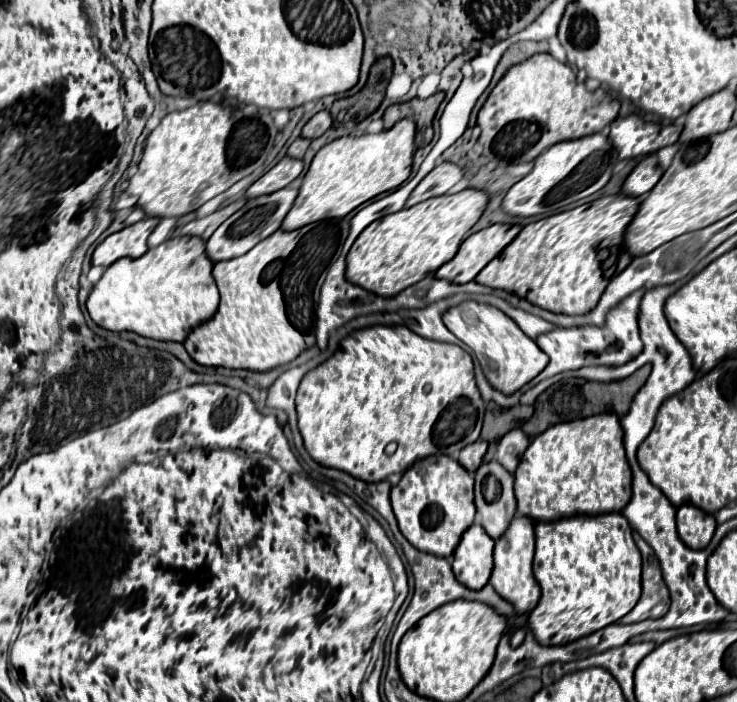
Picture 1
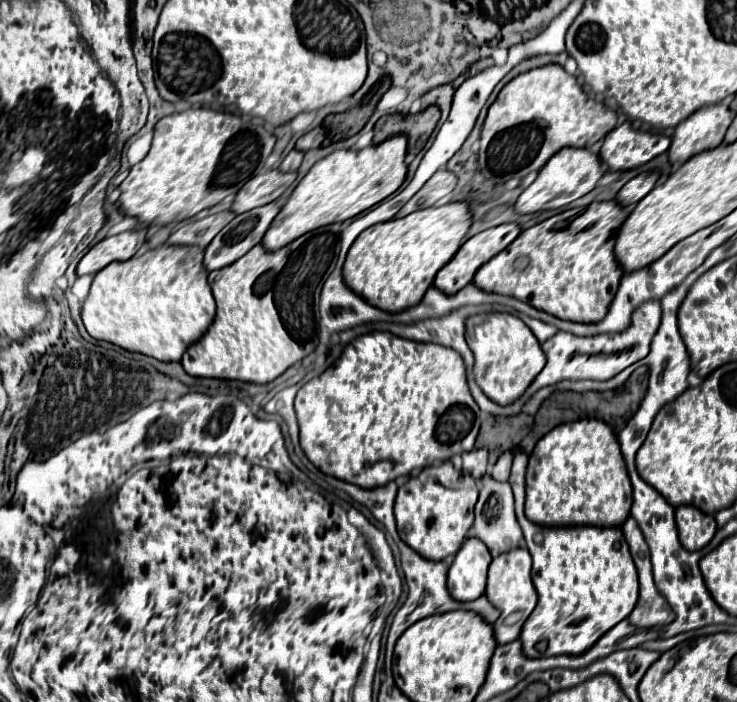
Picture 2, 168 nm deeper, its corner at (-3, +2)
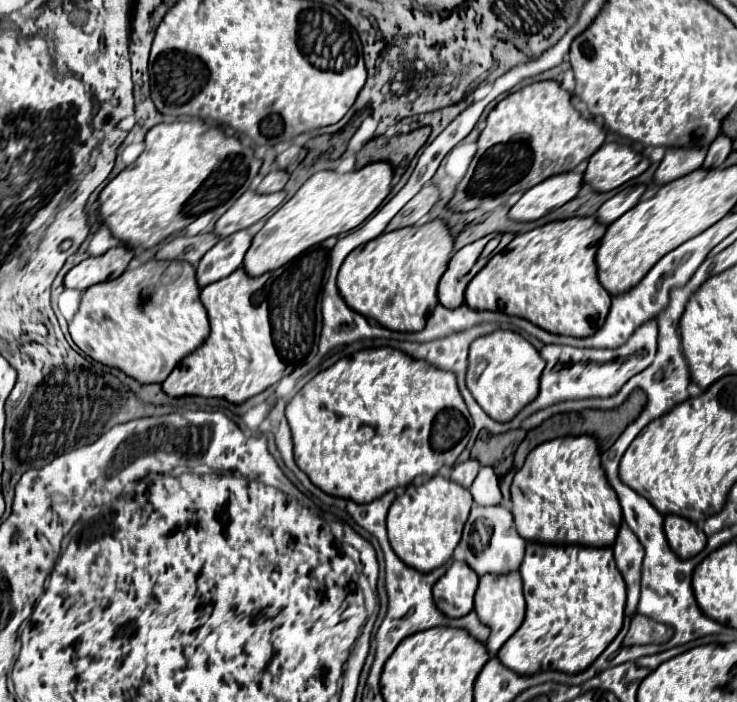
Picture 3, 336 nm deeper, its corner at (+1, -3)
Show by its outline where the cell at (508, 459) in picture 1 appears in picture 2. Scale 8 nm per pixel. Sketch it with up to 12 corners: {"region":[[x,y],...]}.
{"region":[[506,452],[494,464],[490,476],[506,482],[512,466],[512,452]]}

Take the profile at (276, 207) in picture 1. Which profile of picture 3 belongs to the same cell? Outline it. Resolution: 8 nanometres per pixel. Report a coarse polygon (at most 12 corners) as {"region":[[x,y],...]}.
{"region":[[248,229],[220,239],[198,263],[198,285],[228,277],[244,261]]}

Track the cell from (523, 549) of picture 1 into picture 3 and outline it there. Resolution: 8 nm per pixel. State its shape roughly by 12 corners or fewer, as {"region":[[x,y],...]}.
{"region":[[518,571],[482,575],[474,599],[496,655],[526,615]]}

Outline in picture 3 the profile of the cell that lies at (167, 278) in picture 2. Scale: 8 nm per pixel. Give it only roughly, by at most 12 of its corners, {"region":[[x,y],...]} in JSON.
{"region":[[150,259],[88,287],[92,359],[162,383],[210,333],[196,269]]}

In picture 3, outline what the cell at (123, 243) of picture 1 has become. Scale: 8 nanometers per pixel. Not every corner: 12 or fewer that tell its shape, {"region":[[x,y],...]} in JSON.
{"region":[[126,245],[88,257],[66,273],[64,285],[84,291],[126,271]]}

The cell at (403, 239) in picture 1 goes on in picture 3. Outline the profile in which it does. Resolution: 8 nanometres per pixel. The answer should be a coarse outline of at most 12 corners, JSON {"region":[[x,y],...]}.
{"region":[[442,219],[382,233],[344,259],[350,309],[420,331],[454,237]]}

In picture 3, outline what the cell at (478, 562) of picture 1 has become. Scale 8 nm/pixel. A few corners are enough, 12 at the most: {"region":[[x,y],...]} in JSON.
{"region":[[454,561],[434,585],[448,617],[474,607],[478,575]]}

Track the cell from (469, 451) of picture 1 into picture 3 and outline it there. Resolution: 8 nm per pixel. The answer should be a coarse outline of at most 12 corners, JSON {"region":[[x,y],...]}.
{"region":[[476,459],[458,463],[450,479],[468,489],[480,471]]}

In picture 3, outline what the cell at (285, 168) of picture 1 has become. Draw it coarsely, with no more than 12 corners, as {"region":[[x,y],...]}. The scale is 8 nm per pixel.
{"region":[[246,191],[218,221],[228,237],[250,227],[286,199],[286,191]]}

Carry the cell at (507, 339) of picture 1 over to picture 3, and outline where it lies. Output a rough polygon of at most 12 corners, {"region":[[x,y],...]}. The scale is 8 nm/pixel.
{"region":[[520,333],[470,345],[466,385],[496,421],[538,395],[544,359]]}

